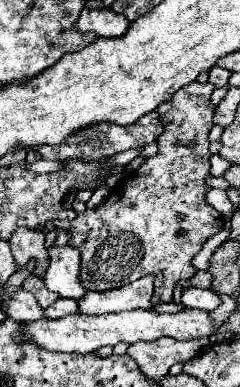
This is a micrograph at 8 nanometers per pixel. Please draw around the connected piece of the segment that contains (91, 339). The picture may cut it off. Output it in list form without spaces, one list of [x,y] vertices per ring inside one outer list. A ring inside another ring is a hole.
[[[134,309],[134,311],[122,311],[122,313],[108,313],[108,315],[68,315],[60,319],[40,319],[26,323],[22,333],[24,341],[30,341],[42,349],[48,351],[60,351],[60,353],[90,353],[104,345],[116,345],[118,341],[124,341],[128,345],[136,341],[156,341],[160,337],[172,337],[172,339],[196,339],[196,337],[210,337],[218,327],[210,319],[208,311],[198,309],[184,309],[180,313],[168,315],[168,313],[156,313],[152,309]]]

